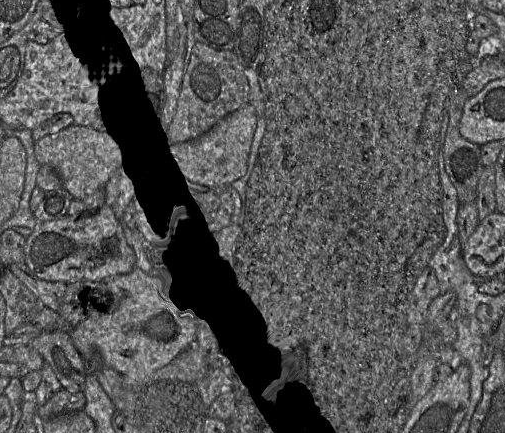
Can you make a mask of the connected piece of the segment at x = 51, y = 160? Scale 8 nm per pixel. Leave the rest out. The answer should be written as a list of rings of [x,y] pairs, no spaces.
[[[72,124],[35,142],[34,154],[40,165],[51,167],[73,199],[85,200],[125,167],[122,143],[93,128]]]

